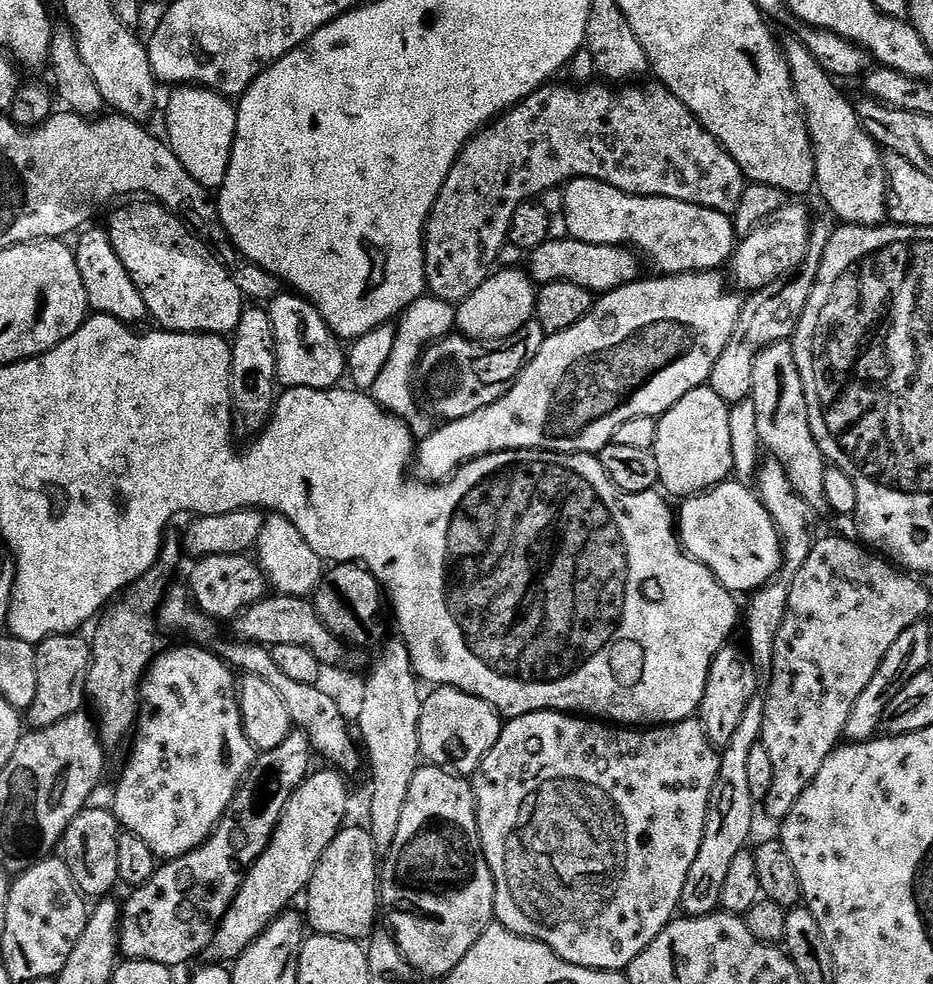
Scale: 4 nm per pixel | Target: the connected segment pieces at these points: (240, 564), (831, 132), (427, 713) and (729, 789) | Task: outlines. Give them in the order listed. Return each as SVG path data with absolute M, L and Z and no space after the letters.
M206 556L195 561L186 587L196 606L217 622L231 621L251 604L265 599L270 585L263 568L255 559L242 556Z
M804 43L787 45L786 52L814 141L818 192L845 225L858 224L865 230L883 225L890 216L890 177L881 145L868 133L861 113L859 116L855 106L840 93L836 85L839 83L812 57Z
M436 686L422 700L420 754L429 765L443 766L465 778L471 777L486 754L498 742L502 717L490 702L457 688Z
M760 702L748 705L742 722L738 722L738 730L734 730L734 738L723 749L720 778L714 793L714 803L708 814L706 834L698 850L698 858L694 858L694 866L690 866L688 881L680 899L687 915L708 916L720 908L722 888L726 886L730 866L733 865L734 858L738 858L738 854L749 847L748 839L752 836L752 823L756 820L758 807L758 801L750 788L750 752L762 740L764 707Z

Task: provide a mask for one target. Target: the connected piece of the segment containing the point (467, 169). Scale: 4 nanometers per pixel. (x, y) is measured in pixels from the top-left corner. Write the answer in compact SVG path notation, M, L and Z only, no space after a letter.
M604 82L570 88L564 84L557 88L545 86L517 104L503 118L477 132L454 162L428 216L428 223L424 225L427 291L455 306L474 294L474 290L493 275L496 259L504 244L509 243L508 232L518 206L535 201L552 189L559 189L568 181L583 176L601 180L635 196L674 198L710 210L735 213L746 187L740 164L671 90L659 82L651 83L645 88L624 86L619 89L621 92L615 92L615 87Z

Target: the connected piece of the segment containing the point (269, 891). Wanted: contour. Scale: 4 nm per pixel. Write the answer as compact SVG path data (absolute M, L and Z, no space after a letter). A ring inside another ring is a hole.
M336 770L313 771L302 786L290 798L274 838L266 846L264 853L254 862L254 866L244 876L242 886L230 906L230 910L214 934L206 956L212 962L232 962L258 939L268 927L284 915L288 904L296 895L307 889L312 875L320 865L326 846L345 827L344 815L348 812L348 784ZM344 779L344 780L343 780ZM288 904L288 905L287 905Z

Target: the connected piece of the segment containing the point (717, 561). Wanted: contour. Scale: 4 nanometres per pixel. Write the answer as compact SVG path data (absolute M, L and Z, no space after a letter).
M725 482L709 492L701 492L699 496L687 497L681 503L684 505L678 508L678 535L685 552L705 564L729 592L755 594L773 583L779 577L776 575L779 574L780 568L785 567L784 545L776 523L772 521L772 516L760 501L759 495L753 489L751 492L744 484L732 483Z

